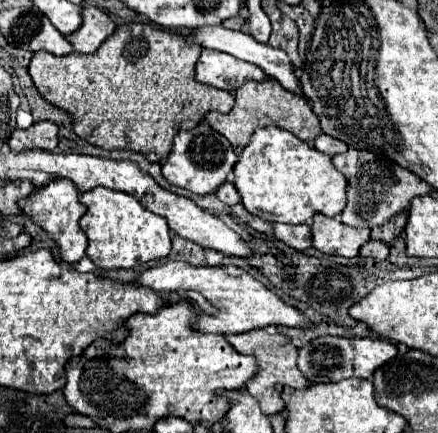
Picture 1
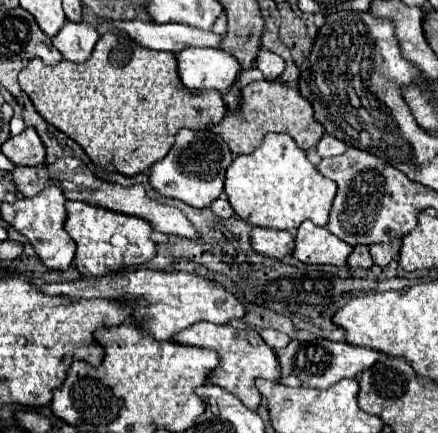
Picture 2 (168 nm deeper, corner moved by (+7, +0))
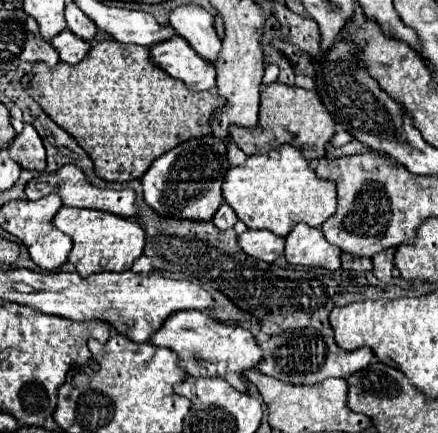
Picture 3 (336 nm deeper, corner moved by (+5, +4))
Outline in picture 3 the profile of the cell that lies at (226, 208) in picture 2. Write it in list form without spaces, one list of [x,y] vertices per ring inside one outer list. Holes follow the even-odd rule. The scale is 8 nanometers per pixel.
[[[220,205],[220,209],[216,211],[216,215],[214,215],[214,219],[212,219],[212,223],[218,227],[218,229],[232,229],[234,225],[236,225],[236,221],[238,221],[238,217],[232,213],[232,209],[228,207],[228,205]]]

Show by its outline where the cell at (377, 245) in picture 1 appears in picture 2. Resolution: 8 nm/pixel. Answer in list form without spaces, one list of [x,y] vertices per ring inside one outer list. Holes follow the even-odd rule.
[[[366,245],[354,247],[352,257],[348,259],[348,265],[350,265],[350,267],[364,267],[364,269],[372,267],[374,261],[372,261],[372,257],[370,257],[370,253],[368,253],[368,247],[366,247]]]

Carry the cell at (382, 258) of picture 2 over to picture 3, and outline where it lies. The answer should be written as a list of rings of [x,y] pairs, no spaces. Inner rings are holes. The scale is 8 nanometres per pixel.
[[[386,249],[384,253],[378,253],[376,257],[372,257],[372,261],[374,261],[374,275],[384,285],[388,285],[390,279],[394,277],[394,253],[396,253],[396,249]]]

